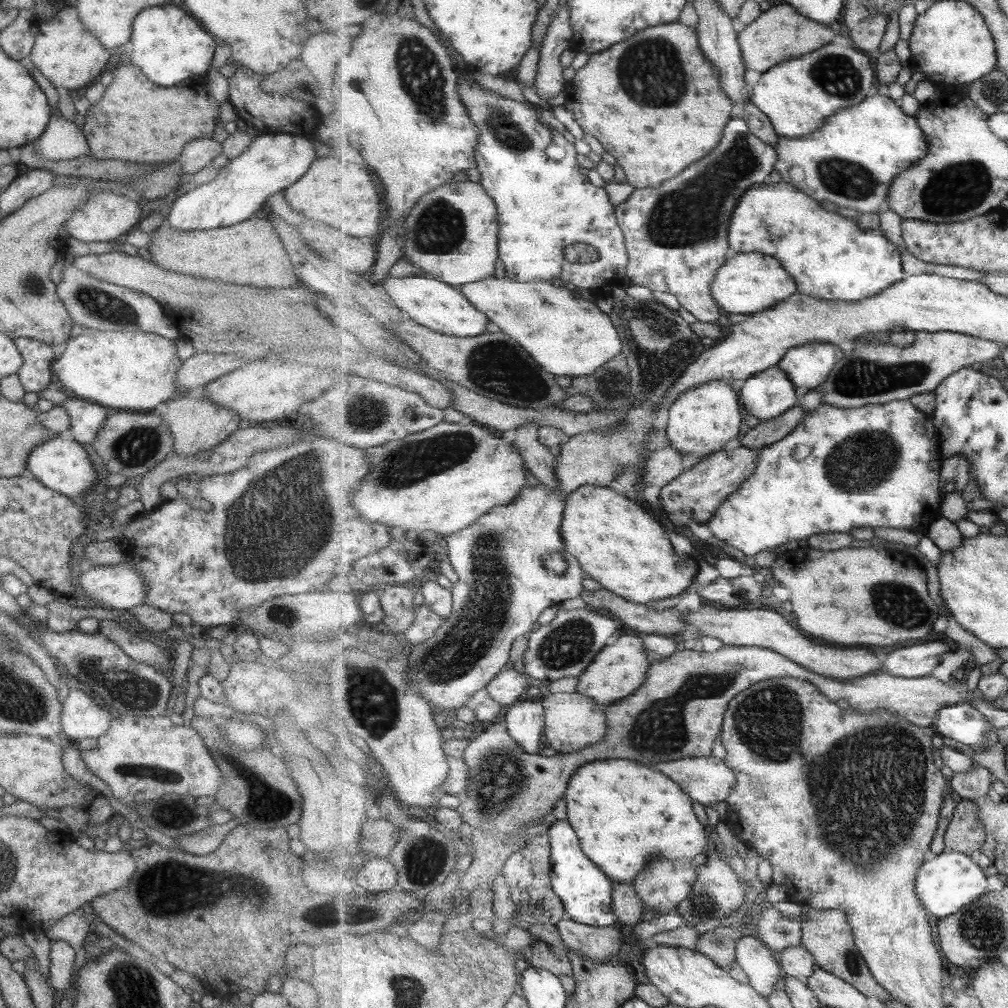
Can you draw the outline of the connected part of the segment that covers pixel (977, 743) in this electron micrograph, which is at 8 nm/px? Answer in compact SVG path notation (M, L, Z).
M959 703L939 710L934 724L943 736L974 749L987 748L987 726L991 725L984 714L971 703Z

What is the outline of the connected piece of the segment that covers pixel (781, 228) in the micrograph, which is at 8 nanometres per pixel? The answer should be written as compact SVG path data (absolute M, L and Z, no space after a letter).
M781 180L779 183L755 183L741 195L729 225L729 244L736 253L761 252L777 258L797 282L799 292L813 298L830 301L858 301L874 297L877 293L905 279L902 250L893 244L884 231L857 226L849 212L829 212L821 208L817 199Z

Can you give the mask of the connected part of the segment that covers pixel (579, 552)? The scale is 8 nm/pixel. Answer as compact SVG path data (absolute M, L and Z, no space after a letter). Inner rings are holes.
M581 486L567 500L562 523L563 541L569 553L577 557L585 574L601 582L603 589L610 590L627 601L640 604L651 604L655 601L672 598L685 592L697 574L699 566L691 558L679 560L675 556L673 544L667 538L659 520L641 508L639 501L625 498L611 486Z

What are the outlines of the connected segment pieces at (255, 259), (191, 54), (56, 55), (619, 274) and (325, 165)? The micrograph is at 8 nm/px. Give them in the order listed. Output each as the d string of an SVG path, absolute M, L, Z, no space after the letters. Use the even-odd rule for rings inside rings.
M251 216L227 228L187 231L173 230L165 219L151 236L149 262L168 271L245 286L289 288L297 284L293 266L267 218Z
M151 6L137 14L131 32L131 64L157 86L173 86L195 74L205 74L216 48L217 40L211 36L185 10L177 6Z
M63 5L55 16L38 25L27 64L33 62L35 68L53 84L54 87L63 87L69 90L83 88L91 82L109 60L107 50L97 44L97 38L89 30L83 28L79 21L77 10L73 6Z
M462 80L460 84L460 93L464 103L468 106L469 116L471 116L475 126L481 130L480 144L476 148L476 157L478 162L478 170L481 174L481 180L479 181L484 187L485 190L493 197L493 200L497 203L498 209L500 210L500 260L505 264L506 274L509 278L516 280L517 282L529 283L535 282L536 280L546 280L551 282L551 278L560 278L565 270L565 248L571 246L571 244L577 244L577 242L583 242L589 244L599 252L600 257L597 261L591 262L591 264L583 264L583 282L581 286L583 288L591 288L590 290L599 295L610 294L614 287L616 286L617 280L623 280L623 272L626 272L627 266L629 266L629 255L626 247L624 230L620 227L618 218L616 215L616 206L613 206L609 202L609 194L604 187L593 186L589 182L589 178L586 174L581 172L581 166L577 162L577 153L576 144L569 142L565 139L565 136L561 133L556 132L549 126L549 124L541 124L539 122L539 115L535 107L527 105L525 103L517 102L511 98L501 97L499 93L493 93L490 91L490 88L484 87L481 89L479 85L473 85L473 83L467 83L467 81ZM551 144L556 144L564 149L565 156L559 161L551 160L549 154L547 154L547 148Z
M317 158L309 170L291 186L283 190L287 204L299 210L305 218L319 220L333 230L349 232L351 236L363 238L373 236L381 228L383 220L383 198L375 184L377 176L361 164L353 164L349 160L333 160L333 158Z

